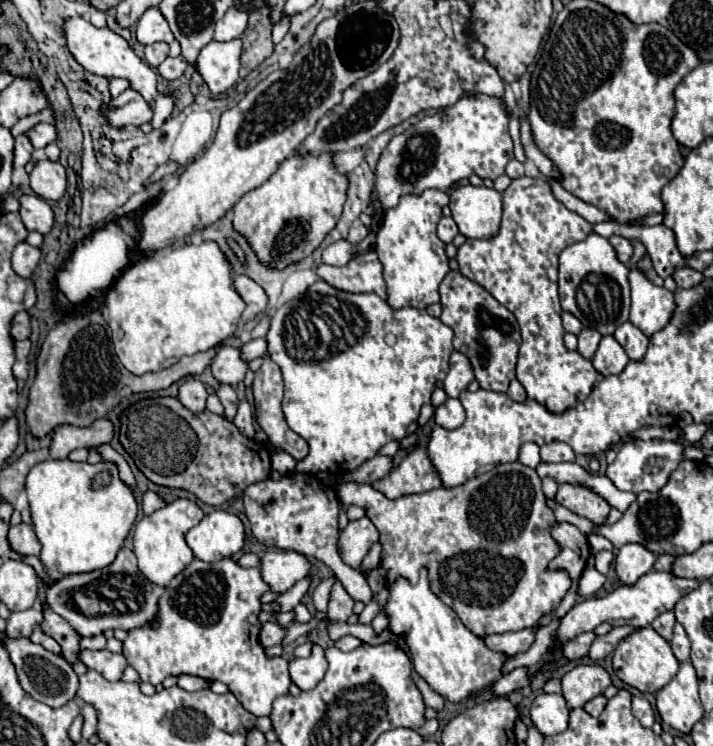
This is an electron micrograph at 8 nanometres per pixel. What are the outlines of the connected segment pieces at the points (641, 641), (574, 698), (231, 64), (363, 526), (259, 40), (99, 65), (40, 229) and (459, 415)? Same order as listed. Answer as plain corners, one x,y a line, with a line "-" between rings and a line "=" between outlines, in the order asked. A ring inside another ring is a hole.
653,627
637,629
629,637
625,637
613,653
615,675
627,685
639,689
641,693
657,693
677,675
677,669
679,669
679,661
675,659
671,645
=
575,665
561,677
561,689
569,709
583,707
589,699
601,695
609,685
611,677
599,665
=
241,39
233,41
211,41
197,57
197,71
209,85
213,95
225,93
239,79
239,55
=
367,517
349,521
349,525
343,529
339,537
339,549
341,549
343,563
347,563
353,569
359,569
363,557
367,555
367,551
377,539
379,539
379,533
=
251,13
249,25
243,39
243,55
241,55
241,67
253,71
257,65
261,65
267,55
273,53
273,41
271,41
271,21
269,13
=
67,17
63,19
63,33
65,33
65,41
67,41
67,49
69,53
75,57
75,61
93,75
101,75
101,77
121,77
127,79
131,83
131,87
135,91
139,91
145,101
149,101
149,105
153,105
153,99
157,95
157,75
155,71
139,57
135,55
135,51
127,45
127,41
117,35
111,29
99,29
93,27
87,19
83,17
=
21,195
19,197
19,215
27,231
37,231
41,235
49,233
53,227
53,209
45,199
37,195
=
447,399
443,405
435,409
435,423
445,429
457,429
465,421
465,409
459,399

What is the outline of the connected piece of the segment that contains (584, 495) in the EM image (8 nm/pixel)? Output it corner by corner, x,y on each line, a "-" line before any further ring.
561,483
559,491
557,491
557,503
567,507
571,513
587,517
593,523
605,523
607,515
609,515
609,503
599,497
597,493
579,487
579,485
569,485
569,483

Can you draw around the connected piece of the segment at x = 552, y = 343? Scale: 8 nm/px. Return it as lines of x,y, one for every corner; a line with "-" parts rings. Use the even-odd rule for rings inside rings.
519,177
513,179
511,185
503,191
503,217
499,225
499,233
491,239
467,239
457,249
457,263
459,271
485,287
501,305
505,305
519,321
523,343
519,347
517,355
517,379
525,387
527,397
545,405
551,413
563,413
567,409
573,409
573,405
585,401
595,385
597,371
593,369
591,361
581,357
577,351
569,351
563,345
565,329
561,325
561,303
557,293
557,257
559,253
577,243
583,241
591,233
593,225
585,221
581,215
569,211
563,203
559,203
551,191
551,185
545,177

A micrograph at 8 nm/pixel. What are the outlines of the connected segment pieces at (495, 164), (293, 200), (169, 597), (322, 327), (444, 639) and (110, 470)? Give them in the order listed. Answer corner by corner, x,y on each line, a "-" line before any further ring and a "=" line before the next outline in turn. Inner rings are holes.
463,97
455,105
445,107
441,115
423,117
417,125
407,129
405,133
391,139
387,149
381,153
375,177
375,189
383,203
383,209
391,209
399,203
399,197
405,193
423,193
425,189
441,189
447,191
451,183
459,183
469,179
471,175
479,175
481,179
497,179
505,173
505,165
513,159
513,139
509,135
509,115
505,105
497,97
=
333,155
289,157
261,187
245,193
233,207
233,229
243,235
269,269
285,269
309,257
339,221
347,199
347,177
331,163
=
225,557
215,563
193,559
191,565
185,571
181,571
161,595
157,627
155,629
141,627
141,629
129,631
129,637
123,641
123,655
127,657
129,665
139,673
141,681
145,683
159,685
165,677
183,675
183,673
197,675
207,681
223,681
249,713
257,717
271,715
273,701
289,693
291,677
289,677
289,661
283,657
267,657
259,641
261,597
267,591
269,591
269,585
265,585
265,581
261,579
261,571
257,567
241,567
231,557
=
323,279
309,285
305,295
279,307
271,319
267,343
285,381
283,413
287,425
309,443
309,455
297,461
297,471
313,475
319,471
353,471
363,461
373,459
385,443
405,437
423,403
429,403
439,375
449,371
451,339
453,331
425,309
395,311
373,293
339,291
=
421,569
419,581
413,585
407,579
397,579
389,585
389,601
385,605
389,615
389,629
393,633
407,633
405,643
411,651
413,667
429,687
451,703
491,691
503,677
503,665
509,659
505,653
487,649
487,645
473,635
457,617
457,613
441,603
429,589
427,571
=
47,459
31,467
27,495
35,533
43,545
45,569
73,575
103,569
113,563
137,519
133,489
119,479
115,463
75,463
71,459

